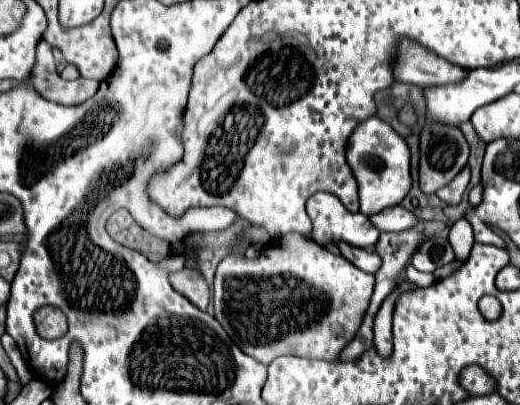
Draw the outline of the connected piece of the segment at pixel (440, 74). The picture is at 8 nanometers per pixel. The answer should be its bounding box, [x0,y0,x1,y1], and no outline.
[396,39,468,87]

